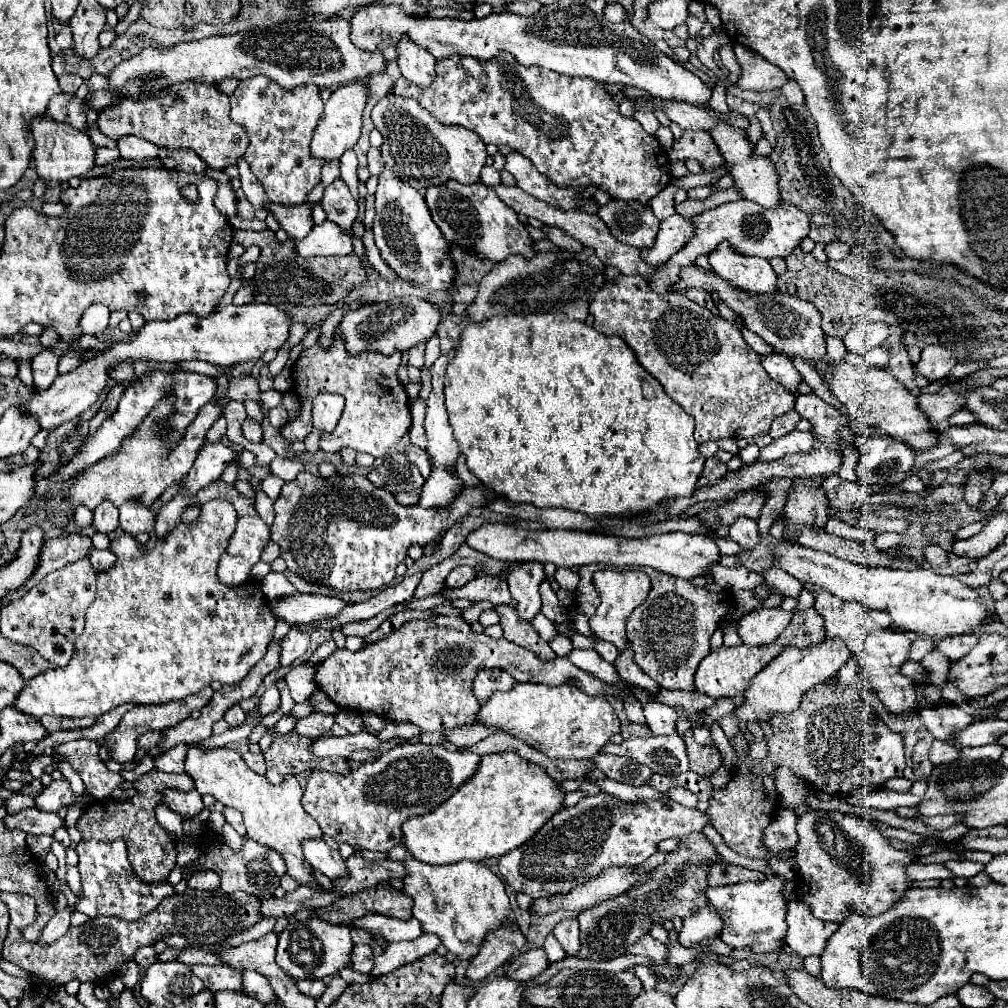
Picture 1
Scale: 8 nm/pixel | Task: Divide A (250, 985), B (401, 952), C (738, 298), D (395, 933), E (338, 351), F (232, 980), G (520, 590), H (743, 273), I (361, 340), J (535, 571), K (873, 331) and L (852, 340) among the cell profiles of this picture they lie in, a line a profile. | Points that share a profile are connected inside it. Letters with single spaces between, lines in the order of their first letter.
A
B
C
D
E
F
G J
H
I
K L

